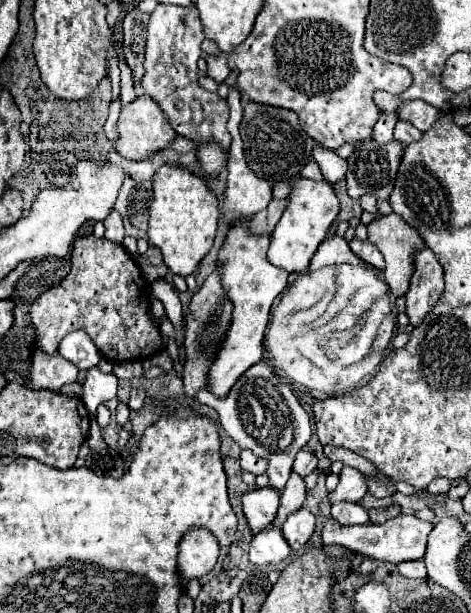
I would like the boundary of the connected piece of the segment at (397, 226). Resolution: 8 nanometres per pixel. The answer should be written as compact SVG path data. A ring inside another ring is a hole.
M362 196L360 198L362 202L362 208L372 212L376 218L368 224L368 240L372 244L378 246L378 250L382 252L384 260L386 260L386 270L384 270L384 276L386 276L386 282L392 290L394 296L404 296L406 290L408 290L408 282L414 274L414 256L418 250L424 248L424 240L416 234L414 228L410 228L398 214L388 214L388 216L380 216L376 212L376 198L370 198L370 196Z

